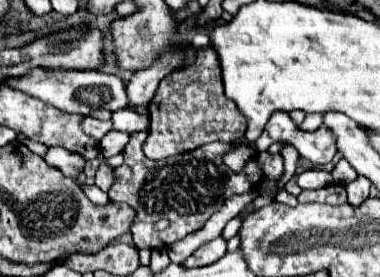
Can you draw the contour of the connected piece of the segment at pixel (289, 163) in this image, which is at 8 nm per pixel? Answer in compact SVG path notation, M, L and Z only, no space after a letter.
M284 143L280 154L284 159L284 173L279 179L278 188L282 190L285 184L295 175L299 157L296 149L289 143Z

